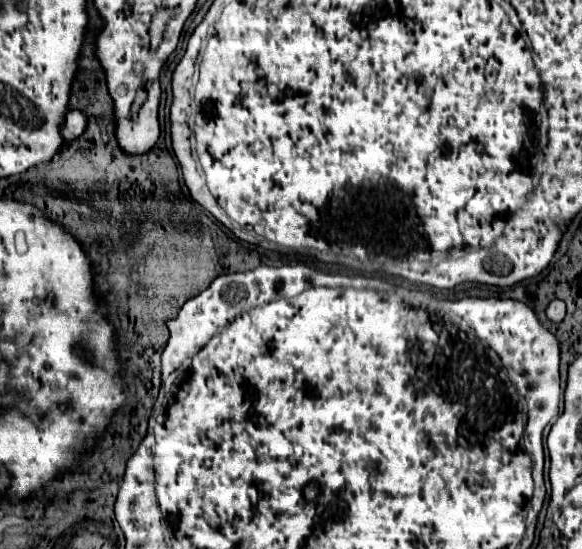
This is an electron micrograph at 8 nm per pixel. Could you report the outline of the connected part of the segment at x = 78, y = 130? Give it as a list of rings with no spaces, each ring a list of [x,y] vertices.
[[[71,110],[71,112],[67,112],[67,124],[65,124],[65,128],[63,128],[65,140],[67,140],[67,142],[77,140],[77,138],[87,130],[87,122],[89,122],[89,120],[85,120],[85,112],[81,112],[81,110]]]

